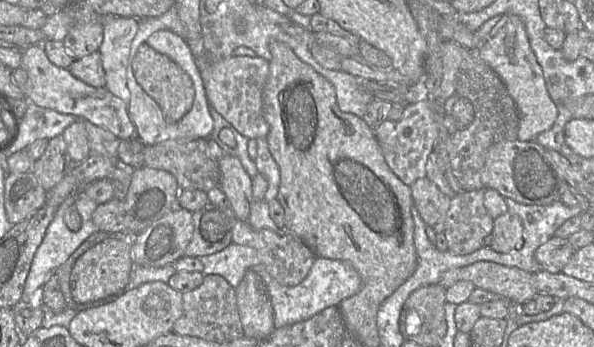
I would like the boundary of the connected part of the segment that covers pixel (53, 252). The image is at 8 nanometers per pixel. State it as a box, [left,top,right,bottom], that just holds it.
[22,191,98,298]

